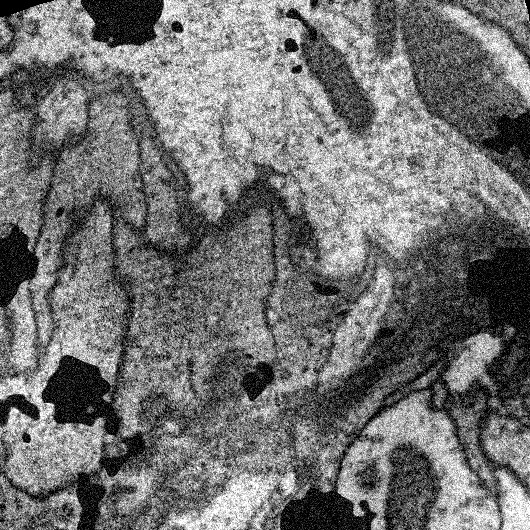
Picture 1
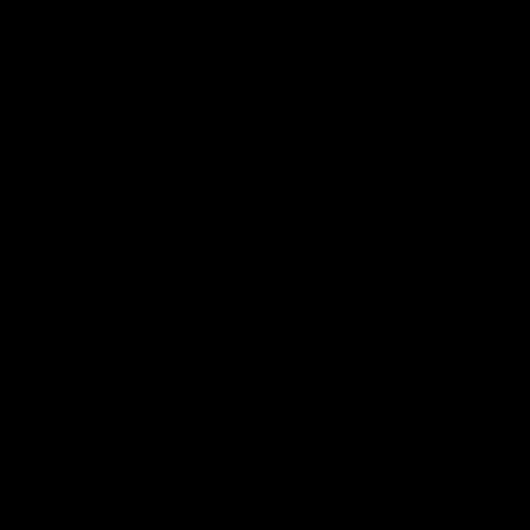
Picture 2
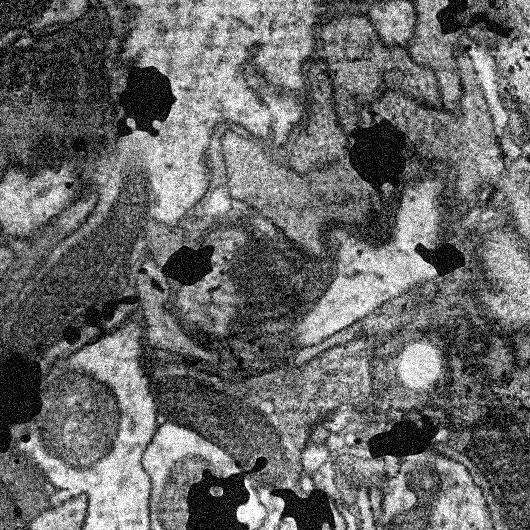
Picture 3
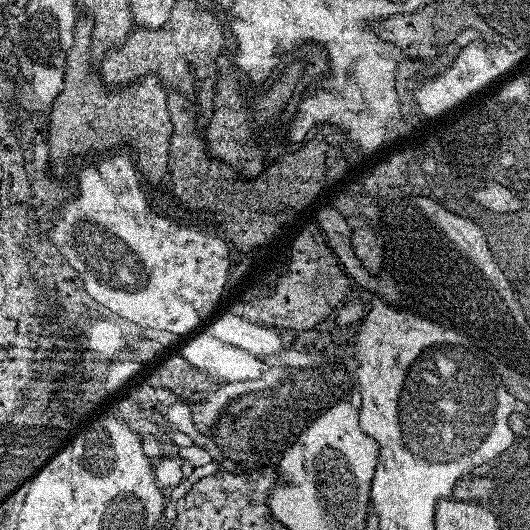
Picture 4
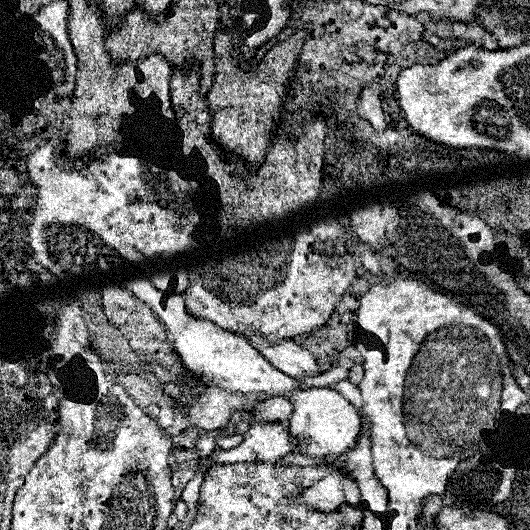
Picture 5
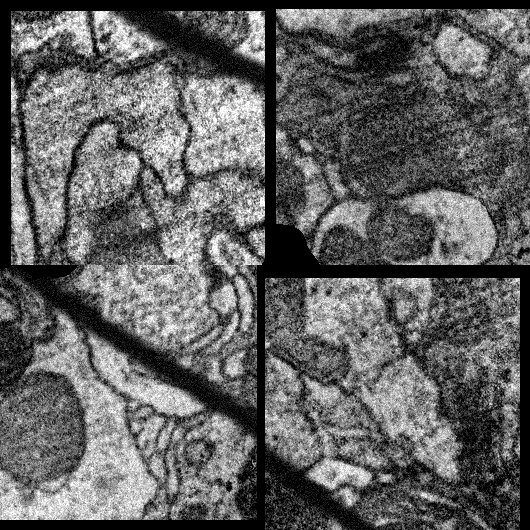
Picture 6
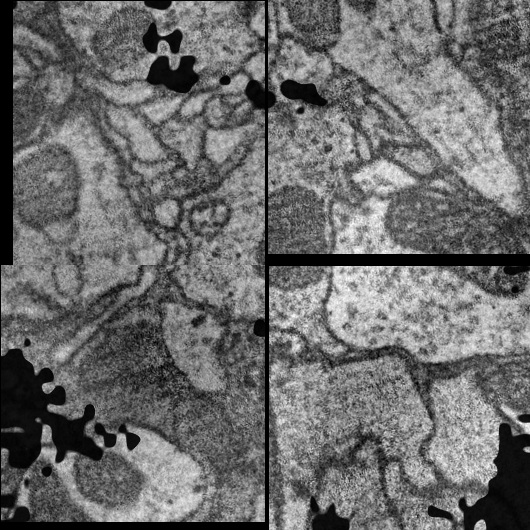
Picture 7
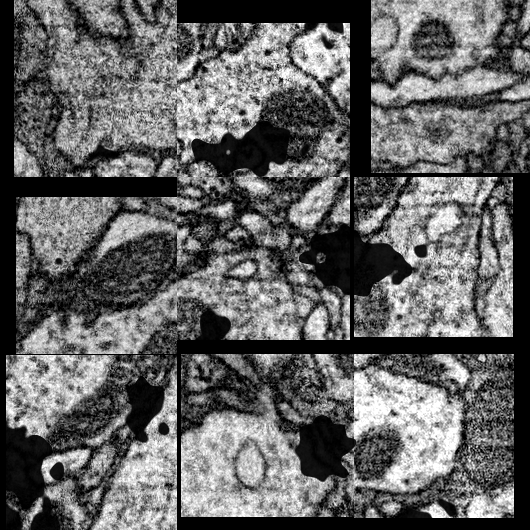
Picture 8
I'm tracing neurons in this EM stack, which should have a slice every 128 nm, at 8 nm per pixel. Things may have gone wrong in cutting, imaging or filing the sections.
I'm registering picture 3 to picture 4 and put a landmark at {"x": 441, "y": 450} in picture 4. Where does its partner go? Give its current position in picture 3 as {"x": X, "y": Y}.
{"x": 80, "y": 460}

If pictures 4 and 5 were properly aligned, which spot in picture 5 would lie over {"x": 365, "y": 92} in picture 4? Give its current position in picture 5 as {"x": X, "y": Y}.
{"x": 354, "y": 88}

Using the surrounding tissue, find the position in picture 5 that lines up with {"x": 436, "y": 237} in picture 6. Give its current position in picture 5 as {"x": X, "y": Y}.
{"x": 457, "y": 106}

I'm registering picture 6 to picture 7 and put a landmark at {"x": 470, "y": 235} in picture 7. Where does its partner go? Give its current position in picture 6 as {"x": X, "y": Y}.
{"x": 191, "y": 17}

